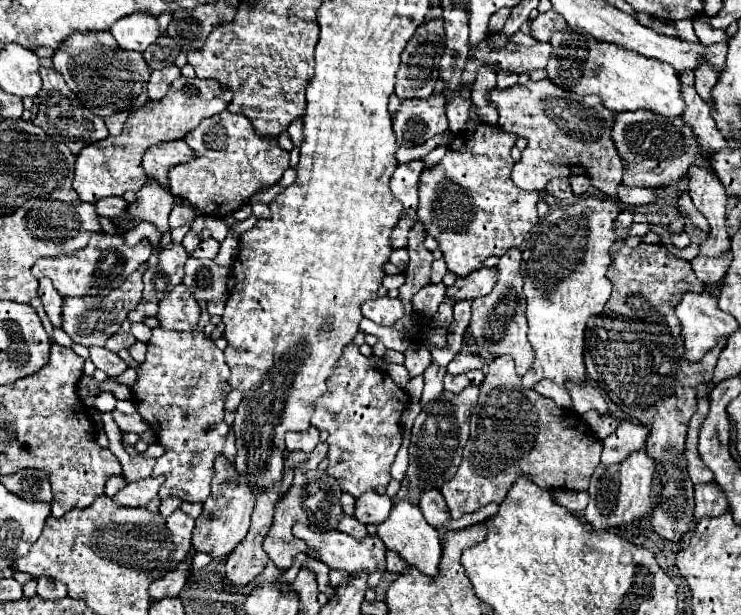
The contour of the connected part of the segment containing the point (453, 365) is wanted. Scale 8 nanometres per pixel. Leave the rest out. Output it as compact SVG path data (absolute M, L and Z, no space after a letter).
M466 330L460 352L447 366L447 372L449 374L461 374L474 369L484 369L486 365L485 361L482 358L479 358L479 356L470 353L466 343L467 338L468 331Z

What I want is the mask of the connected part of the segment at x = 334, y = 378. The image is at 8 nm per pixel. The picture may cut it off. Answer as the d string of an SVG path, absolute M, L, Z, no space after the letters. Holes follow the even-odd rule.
M351 341L335 365L335 373L327 379L327 393L313 403L311 423L329 433L329 467L327 471L339 481L341 489L359 497L367 489L385 493L391 481L391 465L401 447L401 413L410 398L395 385L387 373L373 367ZM355 365L357 381L339 381L339 367Z

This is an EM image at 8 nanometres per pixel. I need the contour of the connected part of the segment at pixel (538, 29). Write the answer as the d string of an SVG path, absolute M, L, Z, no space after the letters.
M549 9L531 23L531 37L537 41L549 41L549 37L557 29L567 29L567 21L561 15L557 15L553 9Z

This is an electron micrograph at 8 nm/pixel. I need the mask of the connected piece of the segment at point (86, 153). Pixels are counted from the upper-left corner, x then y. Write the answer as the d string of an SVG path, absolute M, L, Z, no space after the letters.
M197 77L175 79L163 99L147 101L145 105L135 107L129 113L121 135L117 137L109 135L107 139L99 143L91 143L79 151L75 163L75 179L73 179L73 189L77 191L79 199L87 203L95 203L109 195L123 195L125 191L137 191L147 181L147 175L141 165L141 157L151 145L183 139L187 131L195 129L201 123L201 119L225 111L231 99L233 99L233 91L221 87L215 79L197 79Z

